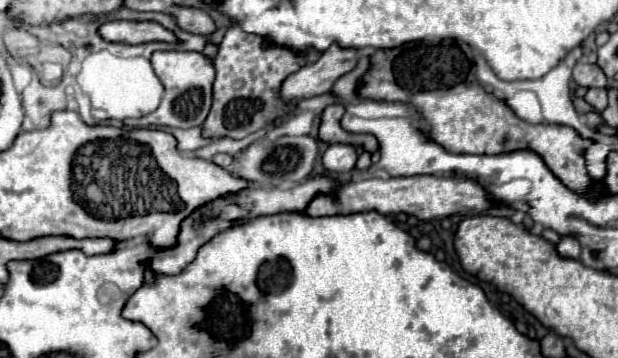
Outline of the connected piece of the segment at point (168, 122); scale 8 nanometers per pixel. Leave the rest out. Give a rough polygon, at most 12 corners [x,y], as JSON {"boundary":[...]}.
{"boundary":[[156,51],[160,107],[128,127],[200,127],[214,65],[194,51]]}

